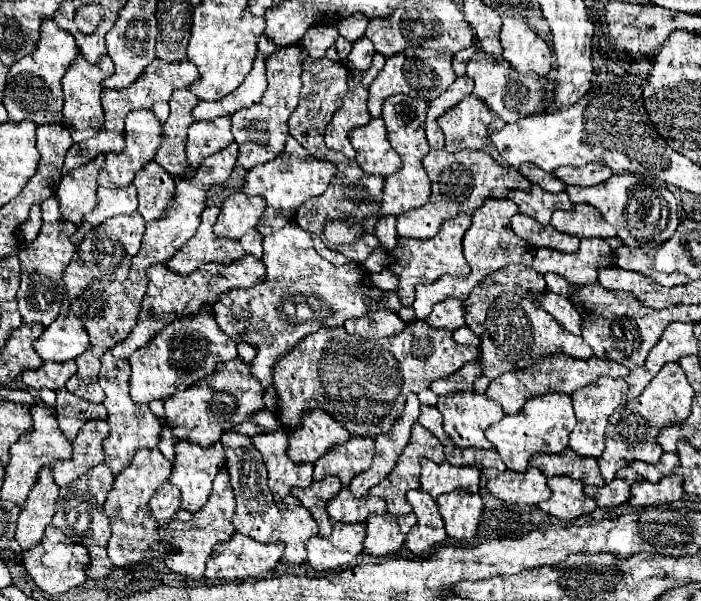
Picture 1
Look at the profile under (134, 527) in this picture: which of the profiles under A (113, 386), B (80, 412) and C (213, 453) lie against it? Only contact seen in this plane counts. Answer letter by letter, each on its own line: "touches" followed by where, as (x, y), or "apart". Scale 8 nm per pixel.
A: touches (133, 456)
B: apart
C: touches (170, 471)

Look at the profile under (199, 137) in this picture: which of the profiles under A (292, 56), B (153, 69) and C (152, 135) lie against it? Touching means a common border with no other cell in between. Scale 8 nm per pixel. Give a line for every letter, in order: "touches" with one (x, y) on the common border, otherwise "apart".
A: touches (230, 129)
B: apart
C: apart

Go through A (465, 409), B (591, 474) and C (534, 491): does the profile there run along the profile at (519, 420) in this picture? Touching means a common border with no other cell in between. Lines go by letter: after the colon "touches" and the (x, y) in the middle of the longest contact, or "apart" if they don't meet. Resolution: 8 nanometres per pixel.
A: touches (488, 427)
B: touches (545, 454)
C: touches (517, 471)

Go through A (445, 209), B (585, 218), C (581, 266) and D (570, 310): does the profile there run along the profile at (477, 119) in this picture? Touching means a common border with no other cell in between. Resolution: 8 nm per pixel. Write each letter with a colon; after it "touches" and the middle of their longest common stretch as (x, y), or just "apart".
A: touches (479, 150)
B: apart
C: apart
D: apart

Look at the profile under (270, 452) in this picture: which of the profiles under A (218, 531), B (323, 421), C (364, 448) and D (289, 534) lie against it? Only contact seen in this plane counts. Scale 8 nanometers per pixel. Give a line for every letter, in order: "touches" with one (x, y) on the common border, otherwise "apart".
A: apart
B: touches (288, 455)
C: touches (312, 471)
D: touches (267, 473)

